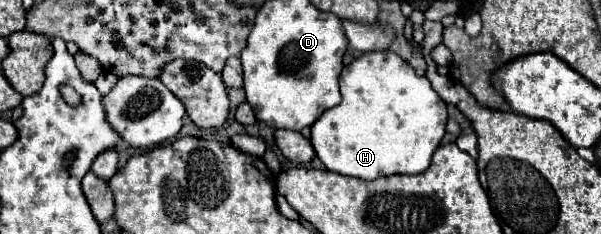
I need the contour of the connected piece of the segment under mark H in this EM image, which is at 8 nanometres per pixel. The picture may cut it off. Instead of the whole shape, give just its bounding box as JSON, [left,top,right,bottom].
[311,50,447,180]

